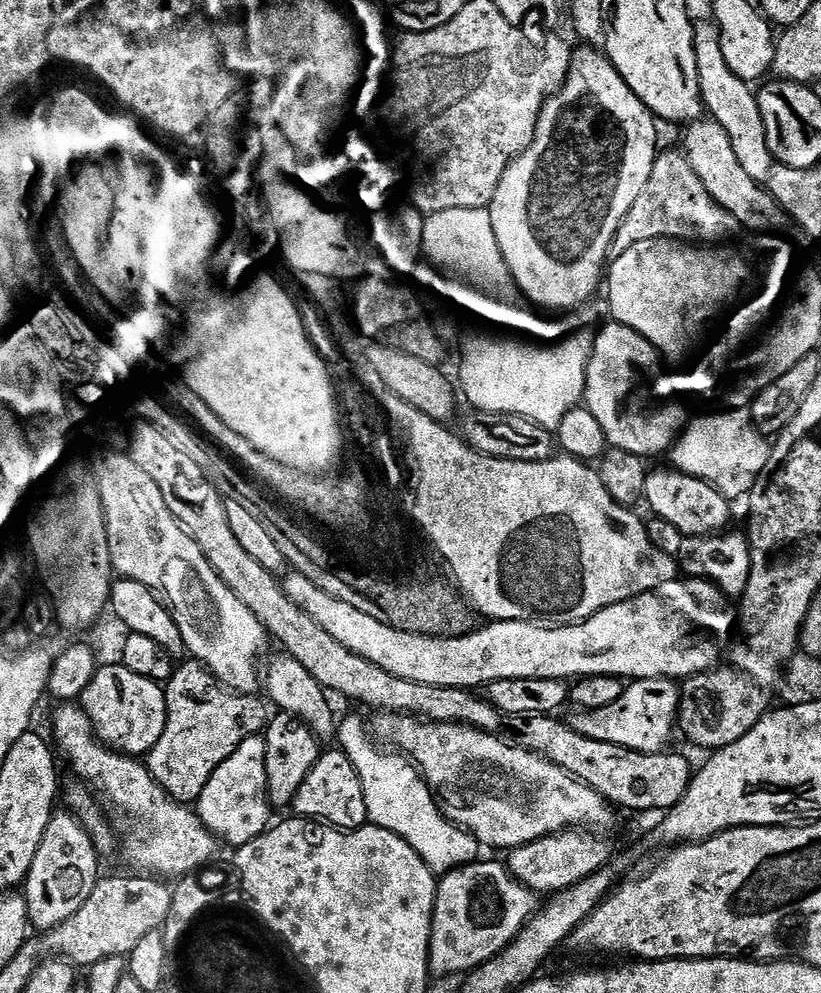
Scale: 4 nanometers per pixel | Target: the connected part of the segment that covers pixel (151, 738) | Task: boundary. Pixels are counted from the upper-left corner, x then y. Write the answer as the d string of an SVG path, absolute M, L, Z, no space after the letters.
M123 663L99 667L96 677L84 692L82 707L97 736L108 747L133 758L147 757L158 738L162 738L162 730L166 730L168 711L164 688L155 680L134 674L134 670Z

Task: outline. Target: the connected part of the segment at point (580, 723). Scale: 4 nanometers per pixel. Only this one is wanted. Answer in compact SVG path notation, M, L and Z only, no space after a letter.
M662 679L662 680L634 680L631 681L625 687L624 693L622 694L622 698L618 698L618 702L610 702L610 706L602 706L602 710L594 710L593 712L581 712L577 711L575 713L576 717L570 720L572 725L572 729L574 729L578 734L582 734L586 738L594 738L598 742L610 742L614 746L622 746L623 748L629 748L630 750L634 750L635 752L663 752L665 749L669 747L668 744L672 740L672 735L675 737L678 732L678 717L680 714L680 694L682 688L677 681L670 679Z

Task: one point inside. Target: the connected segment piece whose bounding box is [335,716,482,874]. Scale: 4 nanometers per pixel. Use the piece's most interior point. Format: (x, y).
(398, 799)

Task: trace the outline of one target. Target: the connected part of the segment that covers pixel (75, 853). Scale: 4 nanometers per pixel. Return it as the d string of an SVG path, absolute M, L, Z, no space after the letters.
M67 810L53 811L46 834L42 834L42 846L38 846L38 854L34 854L34 866L30 866L30 874L22 885L31 927L57 928L70 914L75 914L82 902L90 898L96 881L101 879L100 863L102 857L79 818Z

